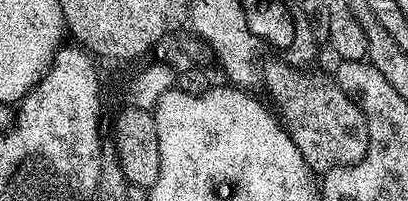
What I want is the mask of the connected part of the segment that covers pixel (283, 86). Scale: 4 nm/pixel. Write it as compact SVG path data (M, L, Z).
M282 59L269 62L263 69L263 85L271 96L270 104L278 110L280 122L297 143L297 151L301 151L312 173L322 175L337 165L355 165L369 147L369 127L361 107L341 91L334 76L303 71Z

